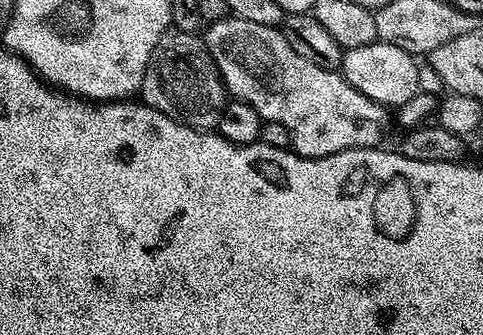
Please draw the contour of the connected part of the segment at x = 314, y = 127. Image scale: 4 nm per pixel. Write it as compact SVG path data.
M229 16L211 23L202 37L222 76L225 91L235 101L250 104L250 108L254 108L264 122L284 125L286 132L290 132L291 149L301 158L321 158L343 150L376 148L383 143L380 141L388 130L388 118L390 122L389 107L379 106L374 100L362 96L358 88L347 82L343 73L318 68L318 64L310 64L310 60L298 56L277 27Z

